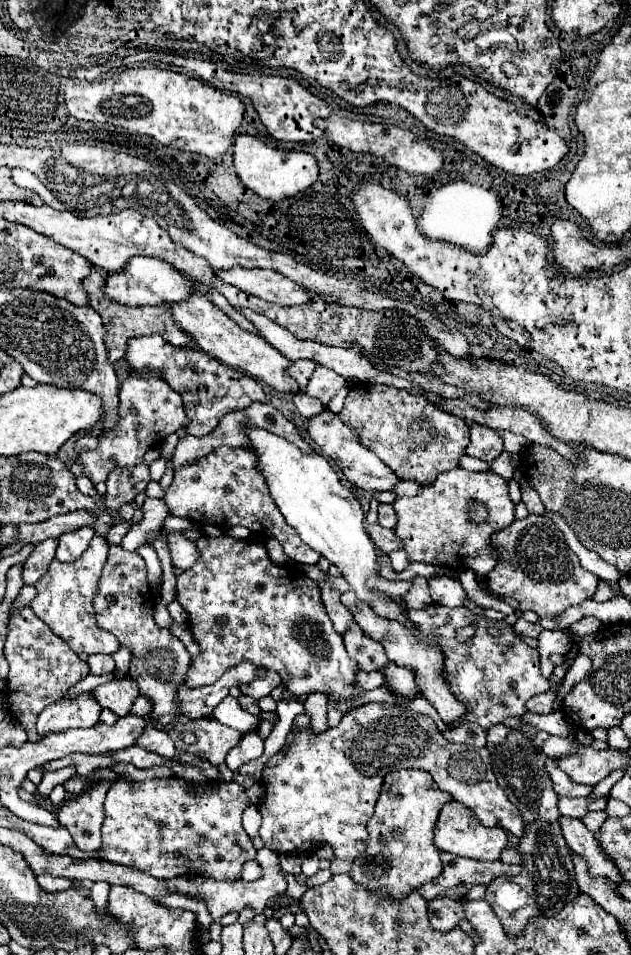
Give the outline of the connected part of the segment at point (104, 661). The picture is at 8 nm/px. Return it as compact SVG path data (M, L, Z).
M90 655L86 663L88 663L92 675L104 675L104 673L112 673L116 669L114 659L110 655Z

